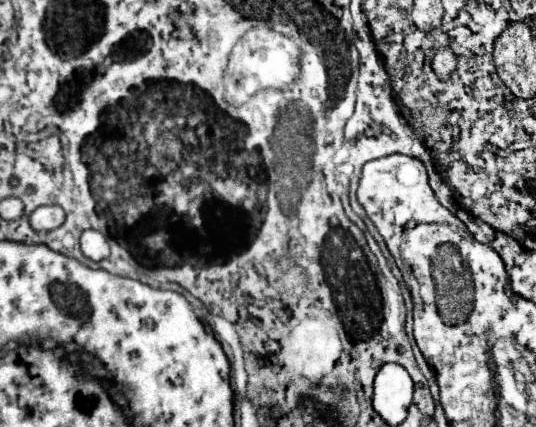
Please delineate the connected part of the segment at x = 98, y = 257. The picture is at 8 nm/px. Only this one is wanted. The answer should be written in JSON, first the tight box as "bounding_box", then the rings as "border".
{"bounding_box":[80,229,110,261],"border":[[[92,229],[84,231],[80,237],[80,245],[82,245],[82,253],[92,261],[102,261],[110,255],[110,247],[104,235],[98,231],[92,231]]]}

